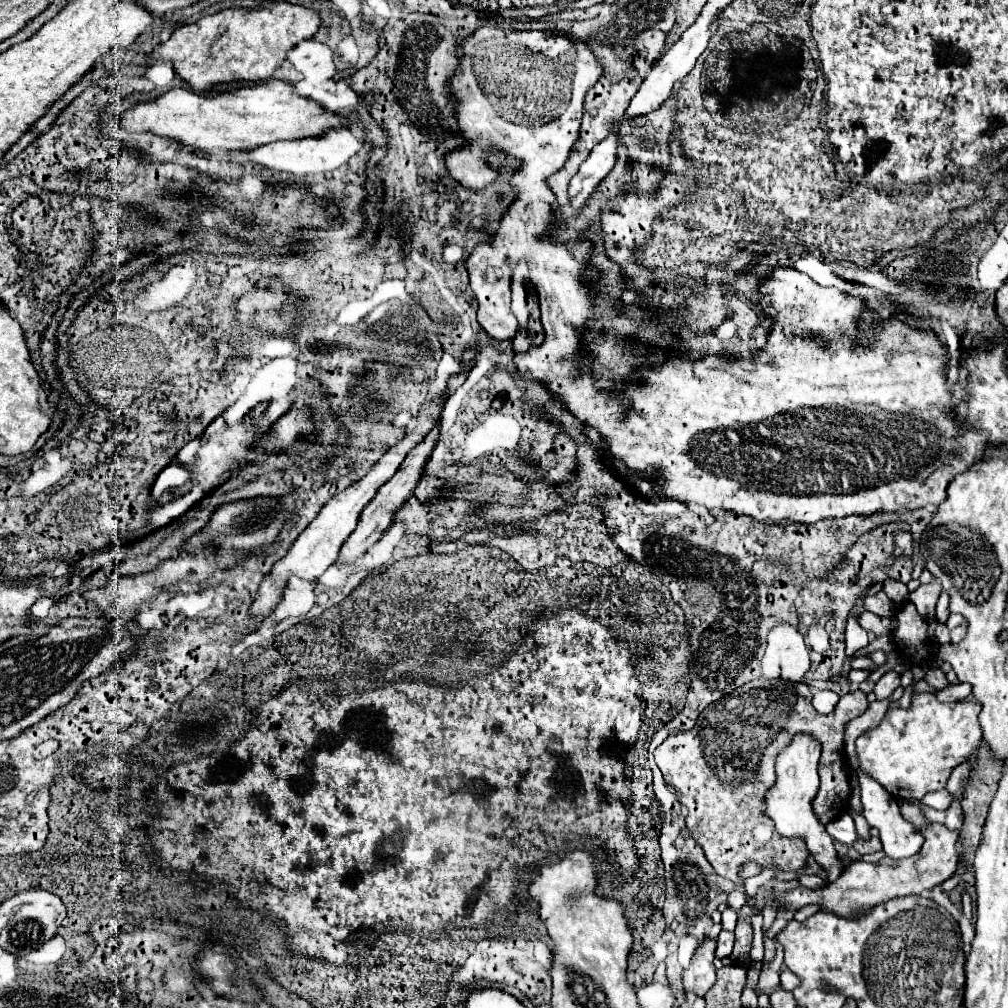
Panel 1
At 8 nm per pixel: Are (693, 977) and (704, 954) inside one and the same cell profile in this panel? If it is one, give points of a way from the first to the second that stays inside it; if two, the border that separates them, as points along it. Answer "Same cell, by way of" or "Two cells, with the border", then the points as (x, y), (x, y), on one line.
Same cell, by way of (695, 966)

